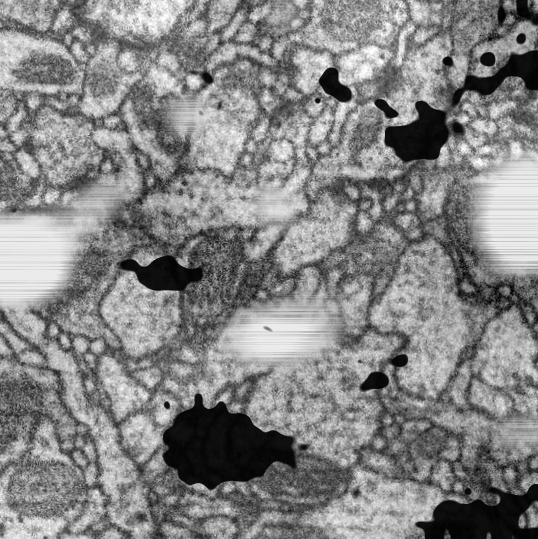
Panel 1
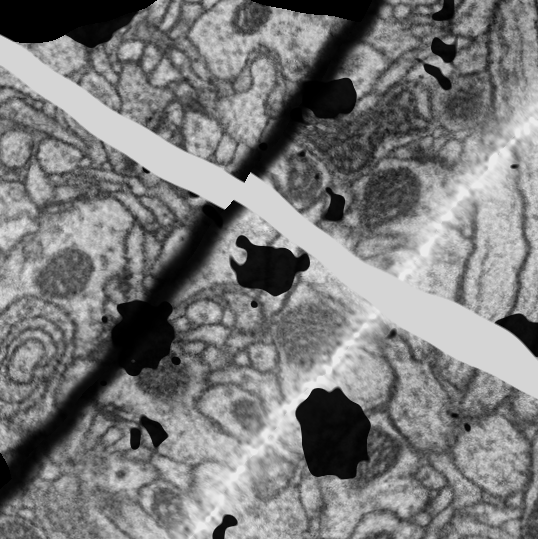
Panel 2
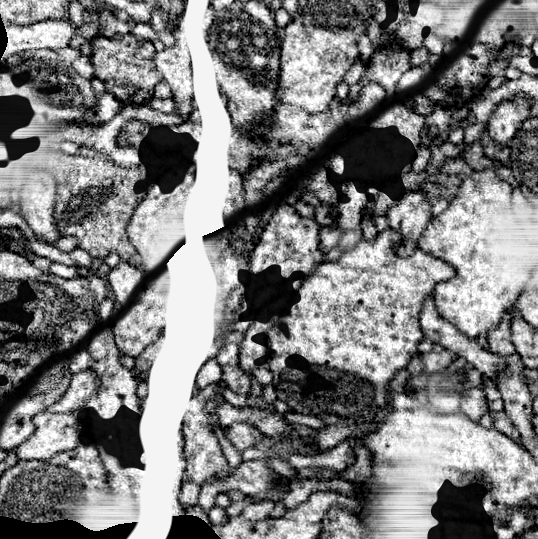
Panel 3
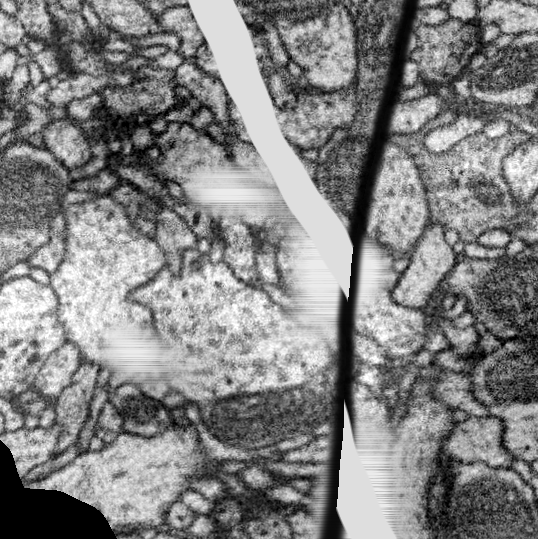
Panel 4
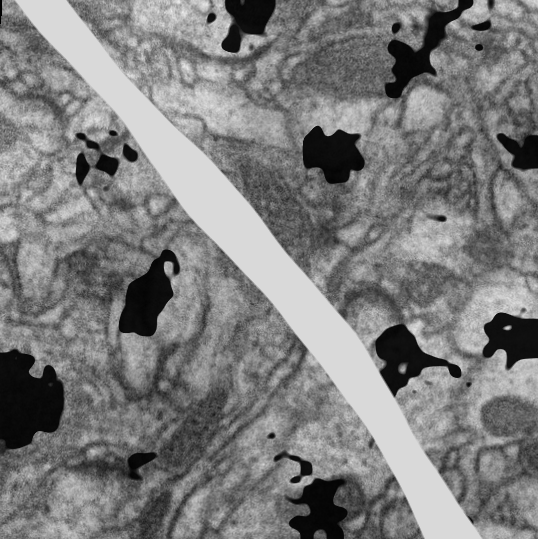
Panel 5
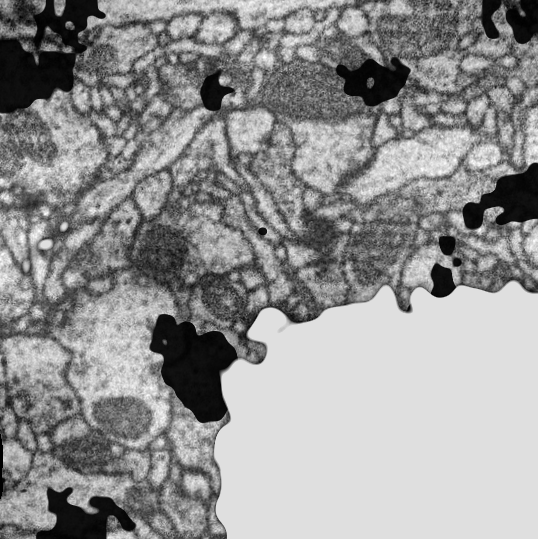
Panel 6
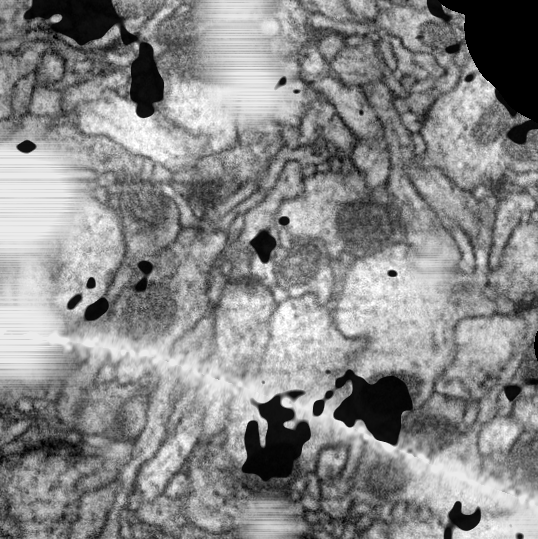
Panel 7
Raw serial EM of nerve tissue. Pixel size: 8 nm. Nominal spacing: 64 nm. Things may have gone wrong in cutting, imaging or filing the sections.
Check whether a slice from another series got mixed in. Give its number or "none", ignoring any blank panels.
2

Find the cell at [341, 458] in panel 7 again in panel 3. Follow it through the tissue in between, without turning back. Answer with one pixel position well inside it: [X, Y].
[434, 363]

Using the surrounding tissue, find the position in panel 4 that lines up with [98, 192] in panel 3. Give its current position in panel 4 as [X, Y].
[464, 172]

